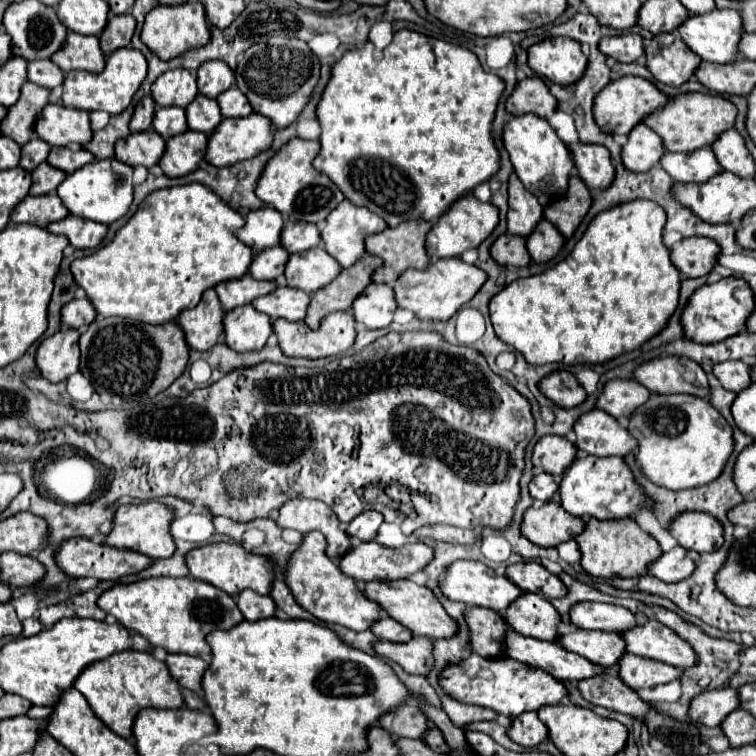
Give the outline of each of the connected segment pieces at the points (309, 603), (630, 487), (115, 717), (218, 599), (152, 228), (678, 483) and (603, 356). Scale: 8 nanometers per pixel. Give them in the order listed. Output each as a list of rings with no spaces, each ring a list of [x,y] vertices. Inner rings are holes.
[[[320,532],[304,534],[300,546],[290,556],[290,562],[284,570],[284,580],[290,586],[290,592],[294,594],[294,600],[304,606],[310,614],[314,614],[318,620],[326,624],[340,624],[350,630],[368,630],[372,622],[376,622],[382,616],[382,610],[378,604],[370,602],[366,596],[360,594],[360,588],[352,578],[340,572],[334,560],[326,556],[326,540]]]
[[[578,456],[570,470],[564,472],[560,482],[560,504],[566,512],[580,518],[598,518],[598,520],[626,520],[636,512],[654,506],[654,502],[646,502],[646,494],[642,494],[642,486],[638,486],[630,466],[620,456]]]
[[[122,650],[118,654],[112,654],[110,658],[104,658],[102,662],[86,666],[86,670],[82,670],[82,678],[74,682],[74,688],[78,688],[78,692],[88,698],[94,714],[122,738],[132,736],[132,722],[142,708],[182,706],[180,686],[170,678],[166,664],[140,650]]]
[[[146,578],[130,584],[116,584],[102,592],[98,606],[116,616],[130,632],[142,634],[152,646],[162,646],[168,652],[180,654],[210,654],[206,634],[212,630],[228,630],[244,620],[234,598],[212,584],[184,578]]]
[[[204,184],[156,190],[138,206],[136,214],[126,222],[126,226],[118,230],[108,246],[96,250],[86,258],[74,260],[70,270],[76,284],[88,292],[88,298],[100,316],[134,318],[146,324],[172,322],[180,316],[182,310],[198,306],[202,294],[208,288],[214,288],[224,280],[236,280],[248,274],[254,254],[244,242],[236,238],[236,230],[240,230],[242,226],[242,214],[230,208]]]
[[[654,394],[640,406],[628,424],[630,434],[638,440],[636,460],[644,474],[658,486],[670,490],[696,488],[712,482],[722,474],[734,452],[732,426],[706,400],[688,394]]]
[[[632,200],[632,202],[626,202],[626,204],[618,206],[618,208],[610,208],[606,212],[600,212],[590,222],[590,226],[584,232],[582,240],[574,246],[574,250],[572,250],[572,254],[568,258],[564,258],[562,262],[558,262],[556,266],[552,266],[550,270],[546,270],[546,272],[542,272],[538,276],[514,280],[510,286],[506,286],[502,292],[498,292],[490,300],[490,318],[492,318],[492,326],[496,330],[496,336],[502,342],[516,348],[518,352],[522,352],[526,362],[534,364],[534,366],[542,366],[542,364],[566,364],[566,366],[604,364],[608,360],[614,360],[614,358],[618,358],[618,356],[622,356],[626,352],[632,352],[632,350],[640,348],[642,344],[646,344],[650,338],[654,338],[656,334],[660,334],[668,326],[668,320],[676,312],[678,300],[680,300],[680,270],[672,264],[670,250],[662,242],[664,226],[666,226],[666,212],[656,202],[650,202],[650,200]]]

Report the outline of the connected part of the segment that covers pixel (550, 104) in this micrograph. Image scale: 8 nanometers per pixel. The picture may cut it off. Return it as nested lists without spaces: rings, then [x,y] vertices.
[[[534,76],[518,82],[516,90],[506,100],[506,110],[512,116],[536,114],[542,118],[550,118],[558,110],[558,100],[550,94],[546,82]]]

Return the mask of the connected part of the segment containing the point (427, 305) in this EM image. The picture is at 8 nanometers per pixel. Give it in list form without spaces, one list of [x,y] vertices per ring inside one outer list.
[[[442,258],[432,262],[426,270],[406,270],[394,284],[396,302],[400,308],[412,310],[420,320],[450,320],[486,282],[486,274],[478,266],[466,264],[460,258]]]

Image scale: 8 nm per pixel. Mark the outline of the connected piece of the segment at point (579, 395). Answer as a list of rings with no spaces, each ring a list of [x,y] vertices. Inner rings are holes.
[[[568,370],[552,372],[550,376],[542,378],[538,384],[540,392],[550,398],[556,406],[578,406],[586,400],[586,390],[578,384],[576,376]]]

